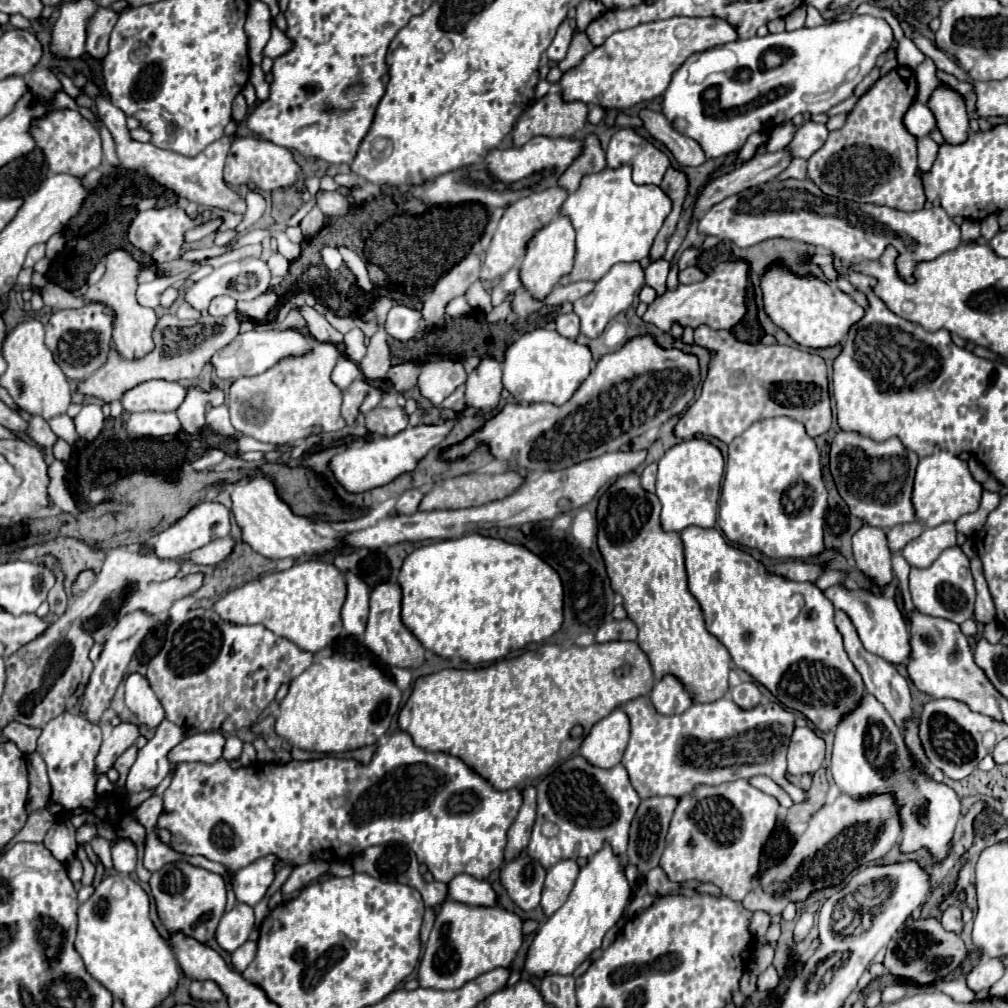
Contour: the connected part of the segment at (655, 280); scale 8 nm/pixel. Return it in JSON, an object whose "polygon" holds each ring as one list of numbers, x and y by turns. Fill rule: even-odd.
{"polygon":[[654,260,648,268,646,268,646,284,650,288,656,290,656,294,664,294,666,290,666,276,668,276,670,264,666,260]]}

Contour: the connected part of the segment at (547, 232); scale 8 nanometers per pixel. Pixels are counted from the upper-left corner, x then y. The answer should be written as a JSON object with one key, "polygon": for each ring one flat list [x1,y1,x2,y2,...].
{"polygon":[[560,214,550,224,536,230,536,234,526,242,526,254,520,262,522,288,538,302,546,300,546,296,560,286,560,278,572,272,574,258,576,258,576,230,568,222,568,218]]}

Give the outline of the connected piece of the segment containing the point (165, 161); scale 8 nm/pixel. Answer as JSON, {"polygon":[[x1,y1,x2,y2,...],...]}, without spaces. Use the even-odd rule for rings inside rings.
{"polygon":[[98,98,96,110,98,110,98,116,102,118,104,126,112,132,114,142,116,142,118,160,126,170,142,170,150,178,160,182,162,186,174,190,178,196,184,196,184,198,198,202,206,208,222,208,222,210,230,210,230,212,244,212,246,210,244,198,240,198,236,192,232,192,224,182,224,162,226,162,228,150,232,146,232,140,228,136,222,136,220,140,212,142,212,146,208,146,198,156,186,158,176,152,160,150,154,144,142,144,142,142,132,140,128,136,128,128,126,128,126,114,120,108,116,108,108,98]]}

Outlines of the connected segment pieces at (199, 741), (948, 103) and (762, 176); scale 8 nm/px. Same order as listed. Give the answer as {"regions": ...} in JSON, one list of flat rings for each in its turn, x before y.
{"regions":[[[196,732,180,742,170,754,172,764,180,762,204,762,212,764,222,760,222,748,226,738,220,732]],[[936,86,932,98,928,100,928,108,932,110,938,130,942,132,946,142,960,144,968,136,968,114,964,98,952,90,950,86]],[[786,148,772,152,772,154,764,152,764,154,754,156,750,162,718,176,718,178,712,178,696,204,694,218,696,216,702,218,702,214,708,212,716,202,722,202,724,198,728,198,732,194,740,194,740,190,776,180,792,160,794,160,794,156]]]}

